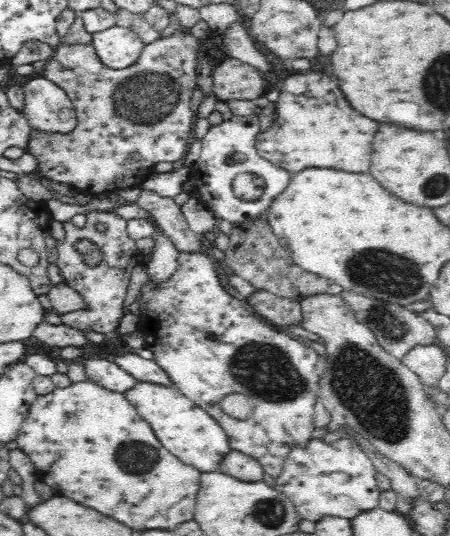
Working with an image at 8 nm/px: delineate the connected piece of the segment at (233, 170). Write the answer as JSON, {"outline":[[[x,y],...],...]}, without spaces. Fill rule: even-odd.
{"outline":[[[256,115],[232,116],[227,121],[210,124],[202,139],[199,158],[189,175],[196,197],[201,199],[214,216],[227,219],[233,224],[265,216],[268,207],[288,188],[291,181],[292,175],[288,171],[260,155],[259,148],[256,147],[260,133]],[[240,173],[258,175],[266,182],[265,193],[259,200],[247,202],[234,196],[232,182]]]}

